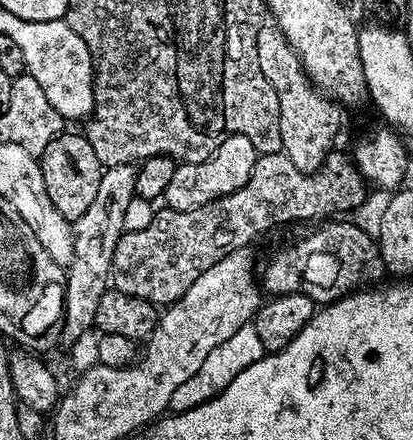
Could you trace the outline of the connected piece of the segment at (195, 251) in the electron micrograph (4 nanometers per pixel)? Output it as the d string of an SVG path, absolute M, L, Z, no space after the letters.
M333 149L323 166L312 174L304 174L298 168L294 168L294 160L287 158L283 152L260 154L254 164L254 172L250 172L250 180L246 180L246 184L242 184L238 192L230 192L230 196L222 196L190 212L164 208L161 209L161 214L160 211L153 213L146 228L138 228L138 232L121 234L112 257L111 285L124 294L151 302L157 308L167 308L183 296L186 288L190 288L190 284L194 284L194 280L198 280L202 272L214 268L214 264L218 264L218 260L222 260L227 254L251 247L253 245L251 242L259 234L266 233L272 225L284 226L287 222L308 222L311 218L328 220L333 216L343 215L340 213L350 209L351 206L362 205L369 187L364 177L360 175L360 169L356 167L355 161L349 155L347 158L344 153L343 149Z

